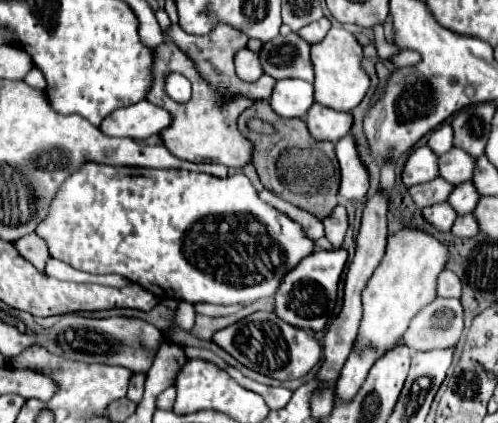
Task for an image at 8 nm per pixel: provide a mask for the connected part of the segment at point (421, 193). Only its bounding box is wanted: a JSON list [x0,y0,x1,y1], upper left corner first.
[409,177,453,209]

